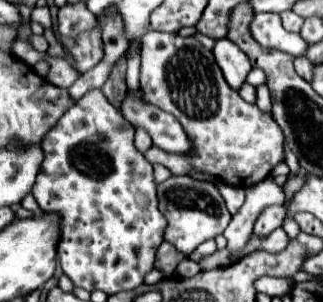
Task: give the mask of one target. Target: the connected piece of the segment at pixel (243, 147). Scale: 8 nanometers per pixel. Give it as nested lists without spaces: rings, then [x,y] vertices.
[[[148,31],[142,39],[142,67],[140,67],[142,97],[148,105],[172,113],[194,139],[194,155],[146,157],[152,165],[162,163],[172,175],[186,175],[190,169],[206,171],[232,187],[252,187],[266,179],[274,165],[284,161],[284,135],[274,119],[262,113],[256,105],[246,103],[226,87],[220,67],[210,49],[194,37],[180,37],[176,33]]]

